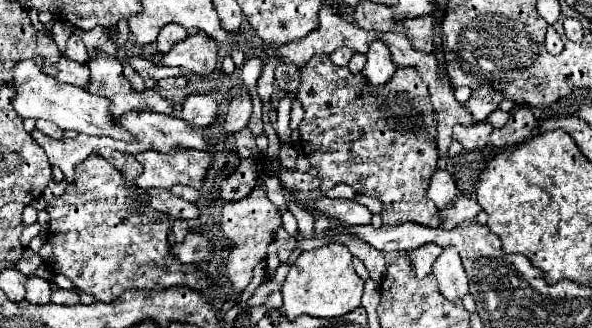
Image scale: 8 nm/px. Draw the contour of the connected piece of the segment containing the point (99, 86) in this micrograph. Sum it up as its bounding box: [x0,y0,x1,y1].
[85,49,173,115]

